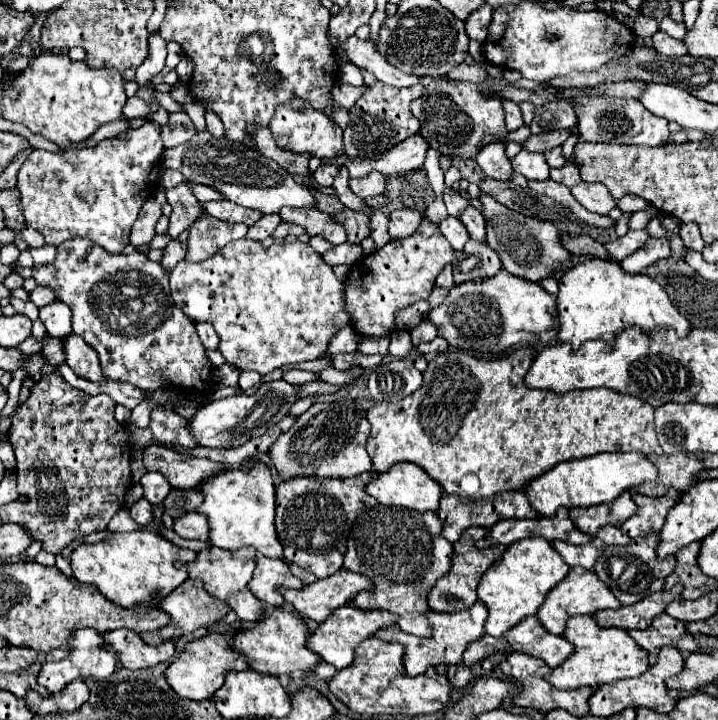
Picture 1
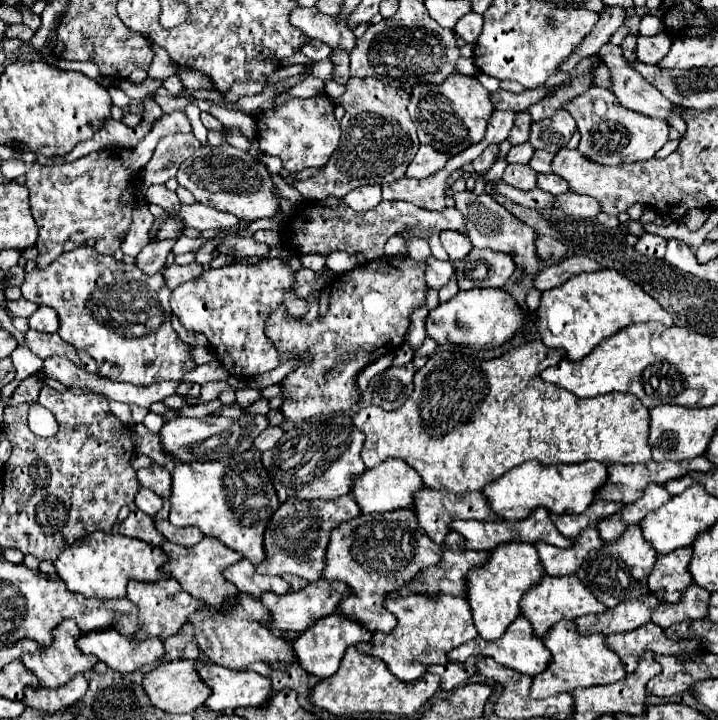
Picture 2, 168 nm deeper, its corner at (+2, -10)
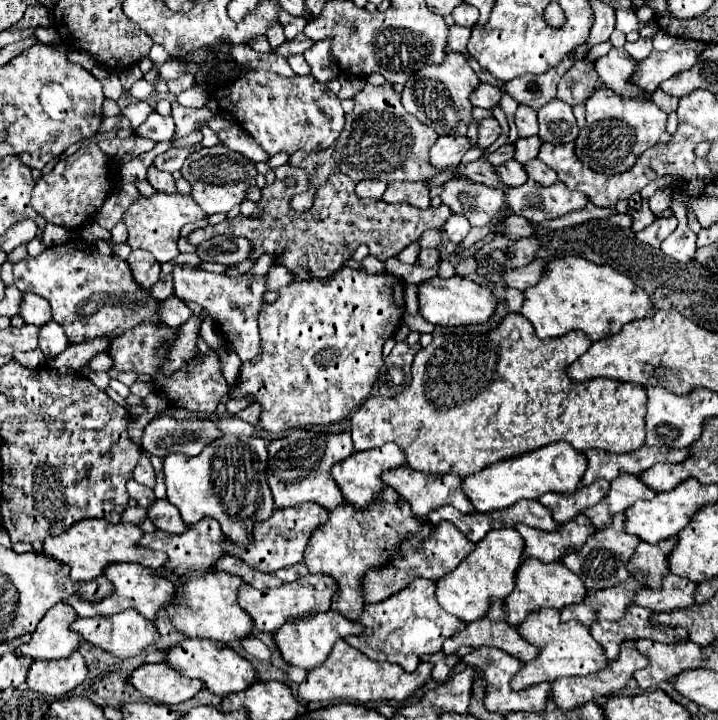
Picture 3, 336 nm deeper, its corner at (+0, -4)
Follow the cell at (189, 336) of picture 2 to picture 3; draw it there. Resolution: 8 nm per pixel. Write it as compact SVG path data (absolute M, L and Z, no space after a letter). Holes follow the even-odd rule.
M169 296L163 302L161 312L163 312L163 322L171 328L179 328L181 324L185 324L193 316L191 308L187 304L183 304L177 296Z

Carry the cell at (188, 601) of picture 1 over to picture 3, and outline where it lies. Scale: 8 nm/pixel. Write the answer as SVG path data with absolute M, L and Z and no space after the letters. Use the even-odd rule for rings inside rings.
M115 564L115 566L107 568L105 576L115 586L115 592L107 600L103 600L99 604L87 604L85 600L79 600L77 596L71 596L69 604L75 608L75 612L79 616L111 616L111 614L117 614L117 612L121 612L125 608L133 608L139 614L143 614L145 618L157 620L159 610L163 610L175 598L175 584L171 580L167 580L165 576L157 574L155 570L139 566L139 564Z

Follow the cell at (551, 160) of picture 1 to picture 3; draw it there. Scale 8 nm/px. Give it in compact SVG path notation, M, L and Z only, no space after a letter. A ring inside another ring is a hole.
M539 136L517 138L517 140L515 140L515 146L517 146L517 152L515 152L515 160L519 160L521 164L527 164L529 160L537 158L541 144L543 144L543 142L539 140Z

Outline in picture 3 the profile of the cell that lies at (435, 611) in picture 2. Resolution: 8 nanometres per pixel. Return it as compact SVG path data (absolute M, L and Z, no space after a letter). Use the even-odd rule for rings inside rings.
M417 578L399 594L379 602L367 604L359 622L365 626L363 636L349 636L347 642L371 660L387 660L403 666L405 672L413 672L423 654L435 654L443 648L443 642L461 632L467 622L447 614L435 598L435 582Z

